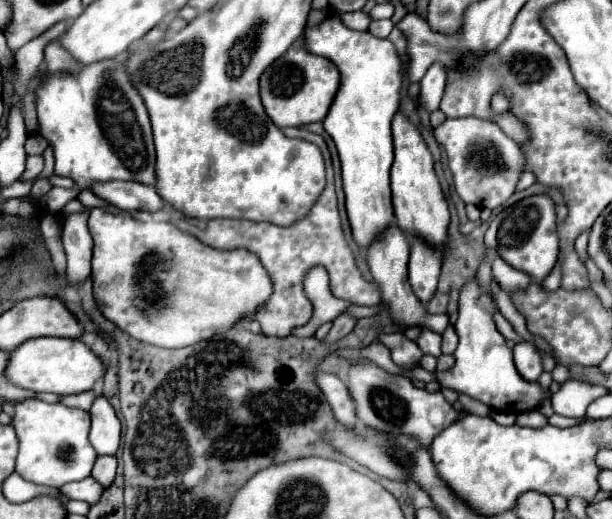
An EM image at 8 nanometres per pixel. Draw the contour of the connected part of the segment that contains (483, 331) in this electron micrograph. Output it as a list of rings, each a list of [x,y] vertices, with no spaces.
[[[476,276],[460,288],[458,320],[454,324],[454,330],[460,338],[454,352],[456,362],[450,370],[436,372],[436,380],[440,388],[450,388],[458,394],[466,394],[500,412],[520,414],[534,410],[542,398],[550,396],[550,392],[542,390],[536,382],[526,382],[522,376],[518,376],[512,362],[512,350],[506,346],[504,336],[496,330],[494,312],[494,300],[480,288]]]

